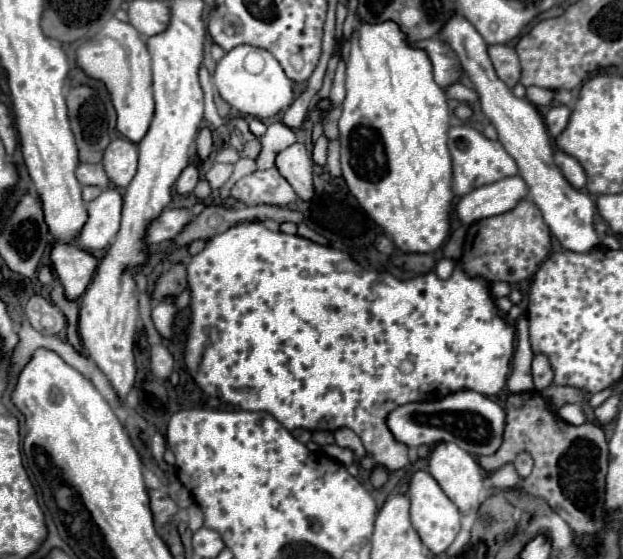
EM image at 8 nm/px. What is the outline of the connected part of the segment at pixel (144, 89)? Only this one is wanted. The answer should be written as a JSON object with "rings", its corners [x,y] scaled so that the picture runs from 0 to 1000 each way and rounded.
{"rings":[[[181,29],[152,64],[127,79],[120,89],[120,107],[143,140],[162,143],[169,150],[188,200],[188,233],[210,254],[223,258],[236,240],[249,200],[249,179],[242,165],[242,100],[236,79],[226,72],[226,61],[210,43]]]}

